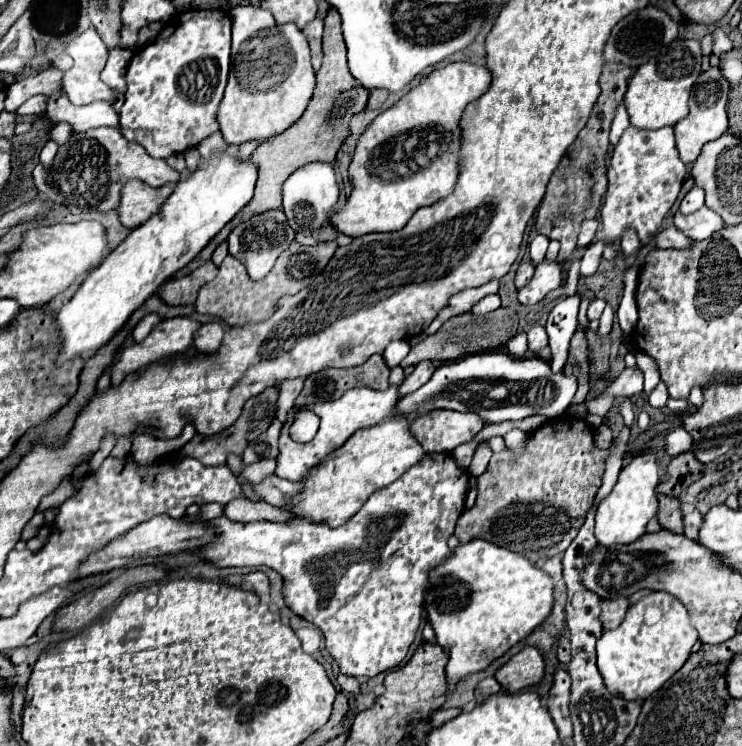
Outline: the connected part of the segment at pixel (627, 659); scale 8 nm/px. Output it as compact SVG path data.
M649 593L627 609L623 623L617 629L601 635L597 641L597 667L605 687L613 695L623 697L625 701L647 699L685 665L697 639L697 631L681 601L669 593Z

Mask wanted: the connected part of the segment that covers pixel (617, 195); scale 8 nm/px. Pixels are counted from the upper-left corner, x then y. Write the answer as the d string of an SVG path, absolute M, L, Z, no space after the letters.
M629 125L613 149L607 177L609 187L601 207L603 239L617 243L625 229L635 229L639 239L647 243L659 231L687 177L687 167L677 153L673 127L647 131Z

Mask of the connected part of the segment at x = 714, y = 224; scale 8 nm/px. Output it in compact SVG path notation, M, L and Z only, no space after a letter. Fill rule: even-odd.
M701 207L697 213L691 213L691 215L683 215L683 213L677 211L673 215L673 225L681 233L685 233L685 237L699 241L699 239L709 239L725 223L709 207Z

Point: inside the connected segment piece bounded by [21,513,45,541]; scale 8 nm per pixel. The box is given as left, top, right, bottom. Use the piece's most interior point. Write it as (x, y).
(34, 525)

